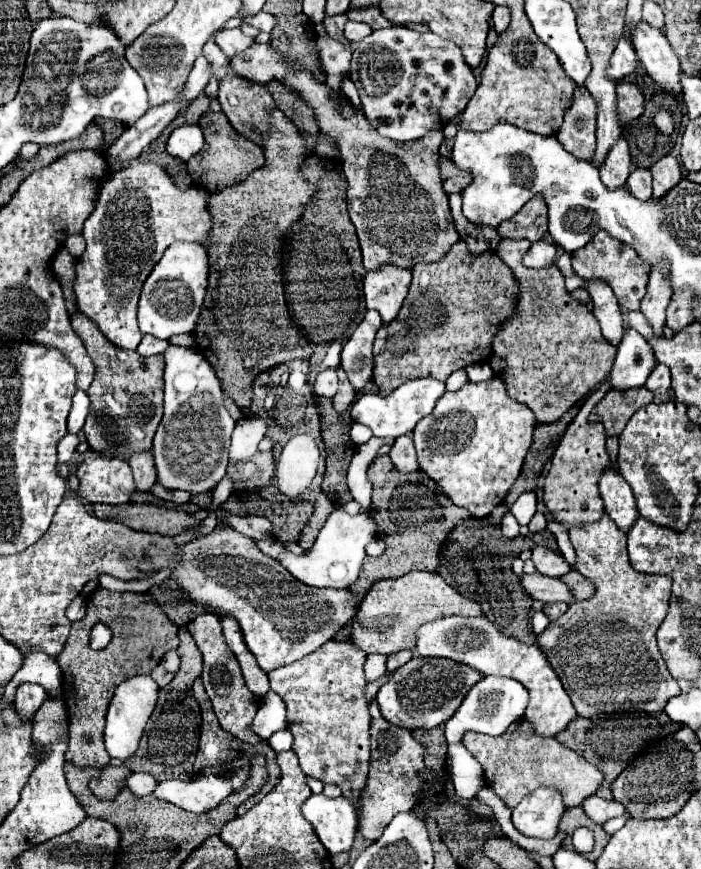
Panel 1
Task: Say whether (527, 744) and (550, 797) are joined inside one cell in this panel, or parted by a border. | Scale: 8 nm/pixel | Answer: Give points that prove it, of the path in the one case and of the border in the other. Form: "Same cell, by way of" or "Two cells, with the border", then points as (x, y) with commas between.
Two cells, with the border (512, 809), (527, 794), (541, 786), (552, 786), (559, 789), (563, 795), (564, 805), (567, 808)

